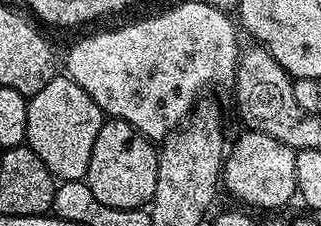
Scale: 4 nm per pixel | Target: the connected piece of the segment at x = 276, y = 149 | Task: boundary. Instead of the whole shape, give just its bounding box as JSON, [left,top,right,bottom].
[223,131,297,208]

